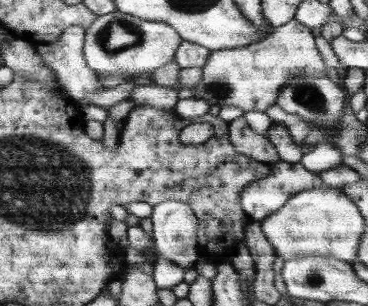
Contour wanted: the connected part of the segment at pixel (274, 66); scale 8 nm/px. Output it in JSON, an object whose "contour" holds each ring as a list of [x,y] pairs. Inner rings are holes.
{"contour":[[[291,19],[277,28],[272,27],[269,36],[257,44],[245,48],[212,51],[202,66],[202,77],[191,88],[194,98],[206,100],[213,110],[224,106],[237,106],[244,112],[265,111],[279,100],[284,84],[299,75],[326,75],[321,54],[315,48],[315,36],[302,22]]]}

